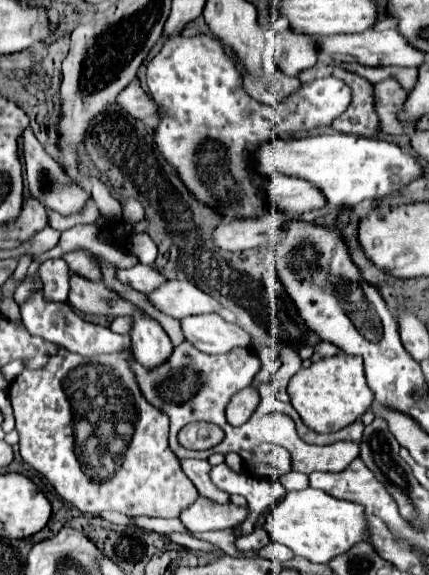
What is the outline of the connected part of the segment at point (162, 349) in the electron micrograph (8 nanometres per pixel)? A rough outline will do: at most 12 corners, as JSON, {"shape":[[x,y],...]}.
{"shape":[[134,315],[132,351],[144,369],[172,355],[172,343],[152,317]]}

